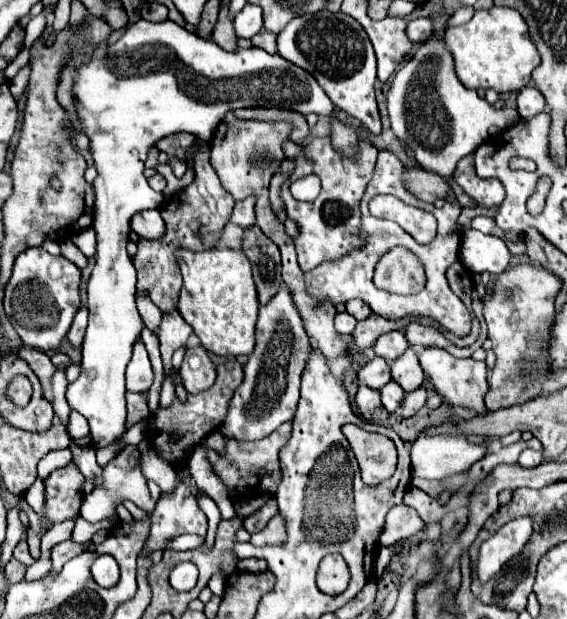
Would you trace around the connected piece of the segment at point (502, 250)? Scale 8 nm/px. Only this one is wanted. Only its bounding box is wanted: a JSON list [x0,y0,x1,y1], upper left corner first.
[461,229,511,275]

